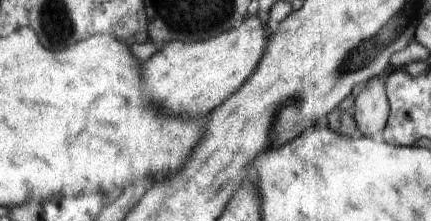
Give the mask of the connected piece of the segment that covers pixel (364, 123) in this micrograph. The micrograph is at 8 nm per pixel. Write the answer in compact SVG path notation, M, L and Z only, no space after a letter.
M371 78L355 98L354 120L363 136L379 138L390 114L383 81Z

